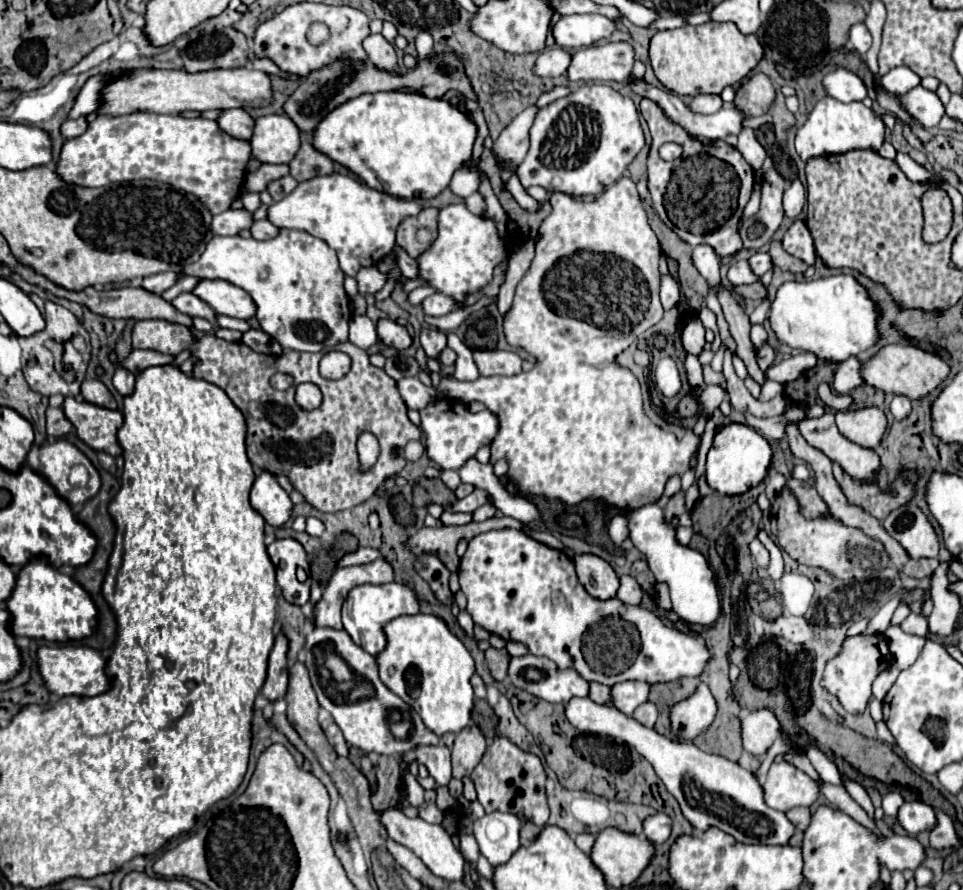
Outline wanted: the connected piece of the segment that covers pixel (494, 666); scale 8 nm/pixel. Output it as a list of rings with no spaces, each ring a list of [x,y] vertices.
[[[488,648],[486,650],[486,664],[490,668],[490,674],[494,680],[504,680],[506,678],[506,672],[508,672],[508,652],[502,648],[502,650],[496,650],[496,648]]]

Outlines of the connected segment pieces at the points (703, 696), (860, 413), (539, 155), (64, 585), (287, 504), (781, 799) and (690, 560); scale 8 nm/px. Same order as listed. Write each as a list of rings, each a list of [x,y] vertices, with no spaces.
[[[698,684],[696,692],[670,708],[670,730],[680,740],[694,740],[708,730],[716,714],[716,700],[706,684]]]
[[[880,408],[846,410],[836,412],[836,426],[850,442],[862,448],[876,448],[886,432],[886,416]]]
[[[584,84],[536,114],[530,150],[516,176],[524,188],[538,184],[548,192],[598,196],[622,178],[642,146],[644,132],[636,104],[606,84]]]
[[[32,556],[28,564],[16,574],[16,586],[6,600],[6,610],[10,614],[10,630],[14,636],[44,638],[50,642],[80,640],[90,636],[96,628],[98,616],[96,606],[92,604],[88,592],[80,588],[80,584],[36,556]]]
[[[262,472],[250,490],[250,504],[252,508],[270,524],[282,526],[292,516],[292,502],[290,496],[278,486],[276,478],[270,472]]]
[[[774,762],[762,784],[770,808],[786,812],[796,806],[812,806],[818,798],[818,784],[788,762]]]
[[[656,502],[626,512],[626,520],[632,544],[644,554],[656,580],[670,586],[672,610],[688,624],[714,624],[716,616],[720,616],[720,592],[706,558],[700,552],[676,542],[676,532],[672,526],[664,524],[664,510]]]

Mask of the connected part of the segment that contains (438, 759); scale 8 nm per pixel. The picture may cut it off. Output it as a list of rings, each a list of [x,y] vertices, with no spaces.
[[[444,744],[414,748],[414,750],[406,752],[402,756],[402,760],[406,760],[408,764],[412,760],[418,760],[420,764],[424,764],[438,786],[448,786],[448,782],[452,778],[452,772],[450,772],[450,750]]]

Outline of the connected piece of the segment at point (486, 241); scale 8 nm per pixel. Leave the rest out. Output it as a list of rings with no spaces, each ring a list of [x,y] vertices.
[[[466,204],[458,206],[446,206],[440,210],[440,220],[438,220],[438,238],[432,244],[428,252],[424,252],[418,258],[420,264],[420,278],[428,280],[430,286],[438,288],[434,296],[424,298],[422,308],[424,314],[428,316],[444,316],[452,310],[456,310],[456,302],[464,300],[468,292],[476,292],[482,286],[492,282],[492,272],[494,268],[506,260],[508,252],[512,246],[516,246],[520,240],[518,236],[510,236],[506,240],[500,240],[496,234],[496,226],[492,220],[484,216],[472,214]]]

